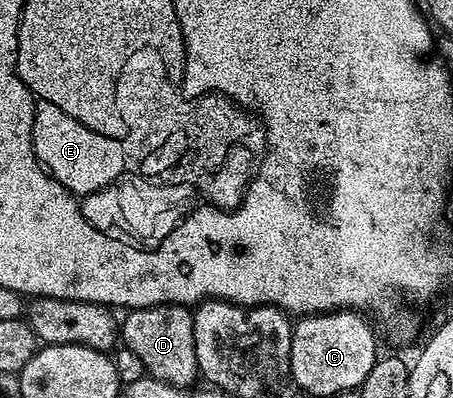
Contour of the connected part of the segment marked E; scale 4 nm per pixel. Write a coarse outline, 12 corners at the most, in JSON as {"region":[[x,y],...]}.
{"region":[[35,103],[39,163],[81,198],[121,179],[118,144]]}

